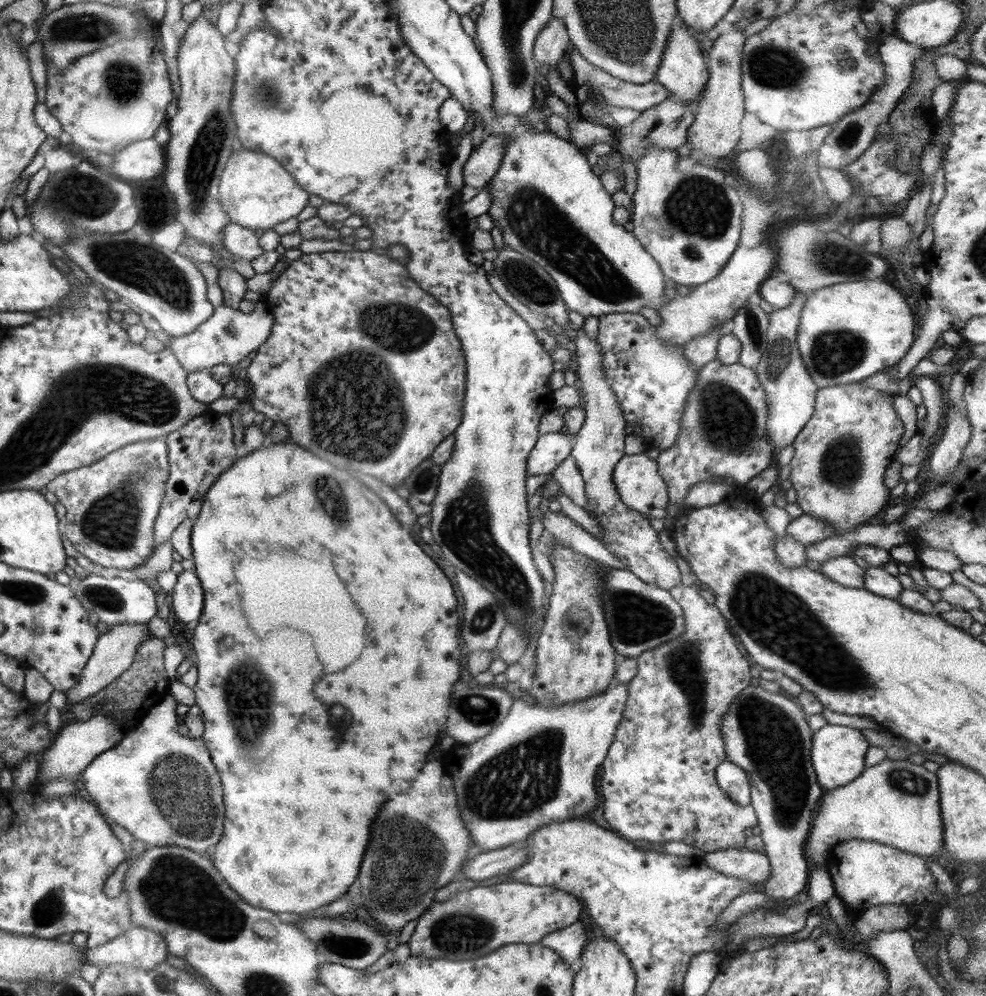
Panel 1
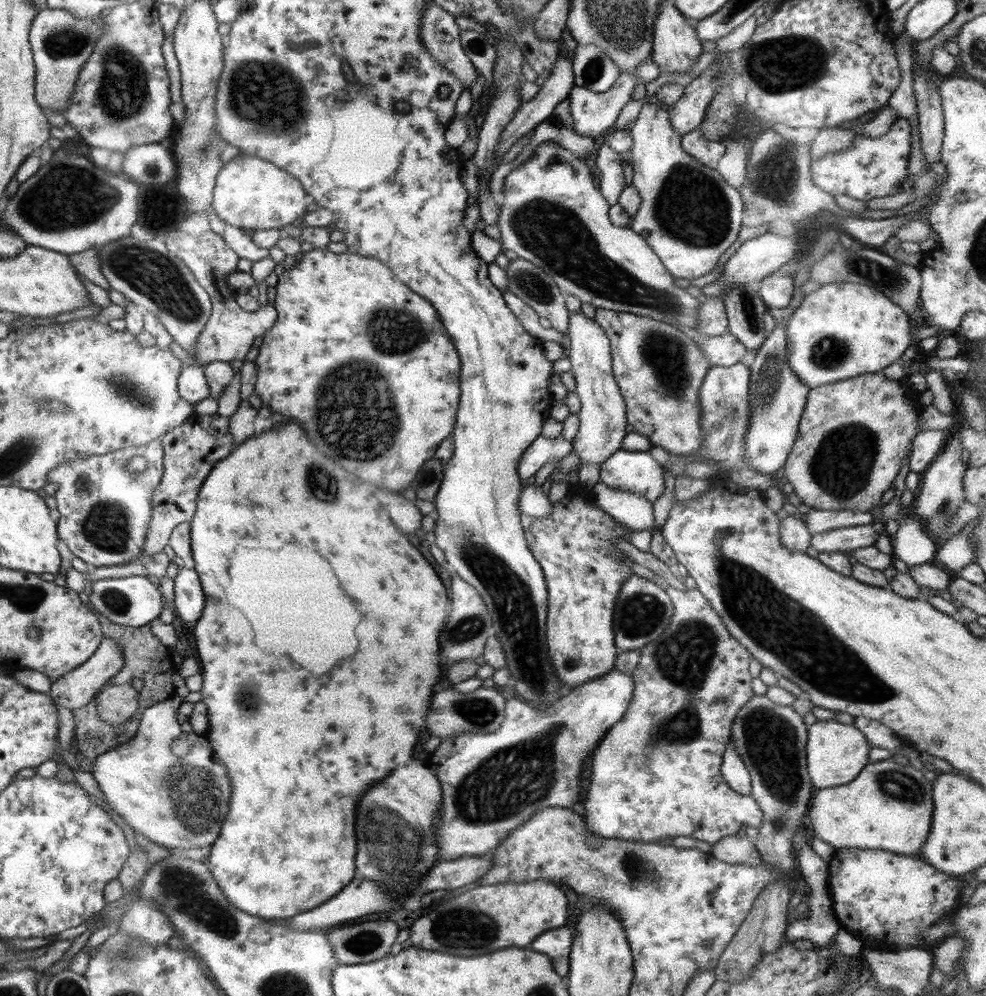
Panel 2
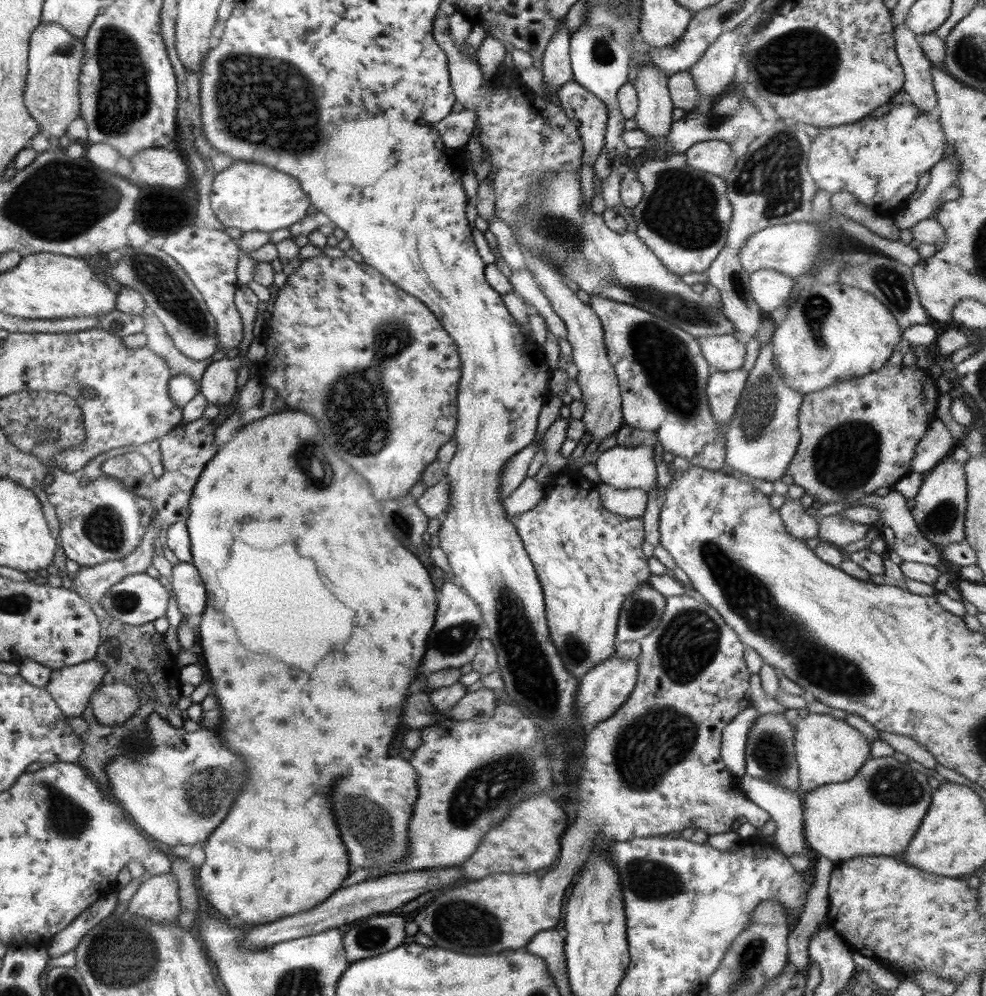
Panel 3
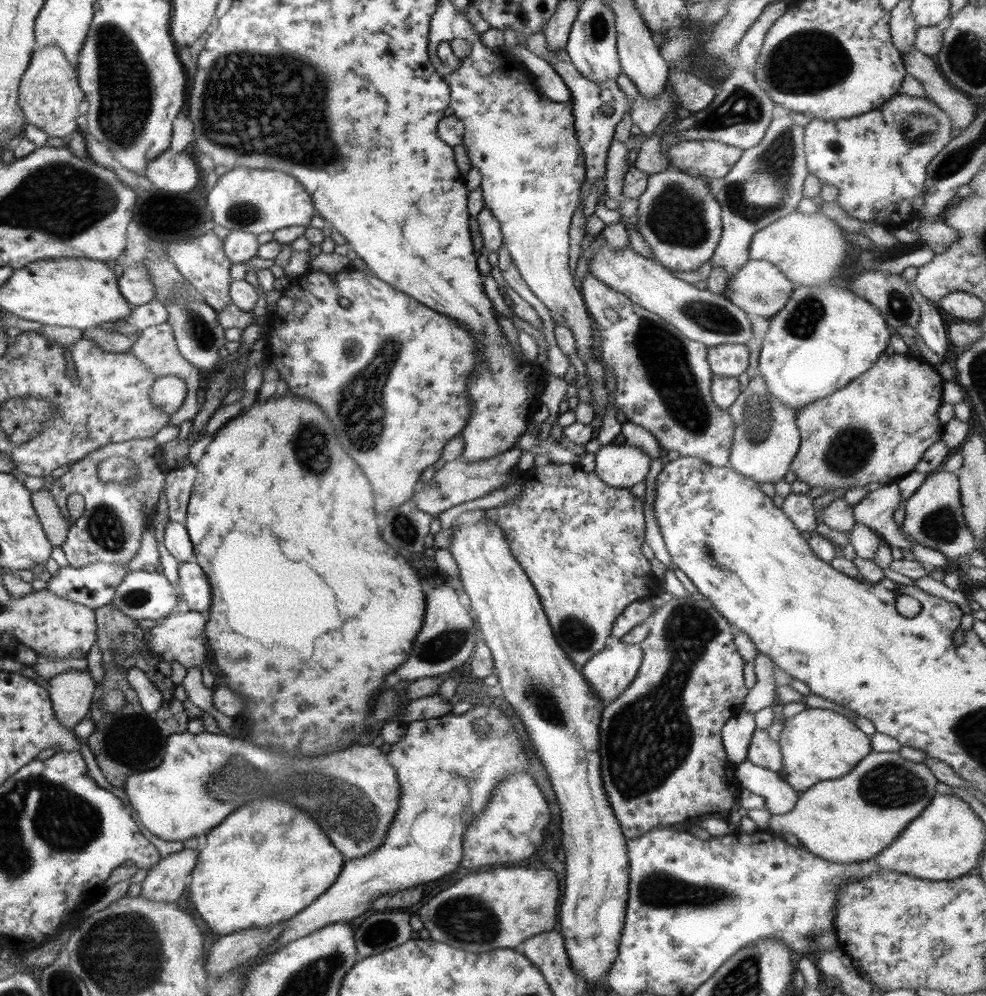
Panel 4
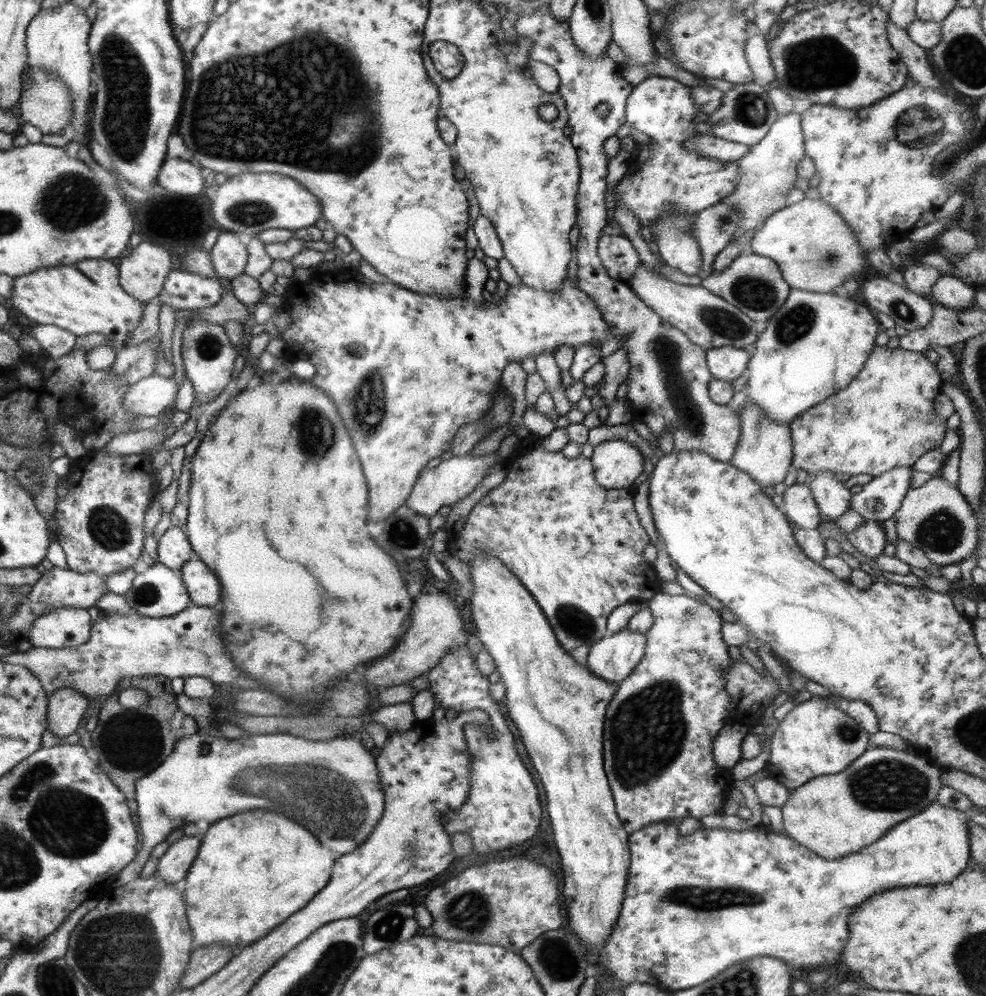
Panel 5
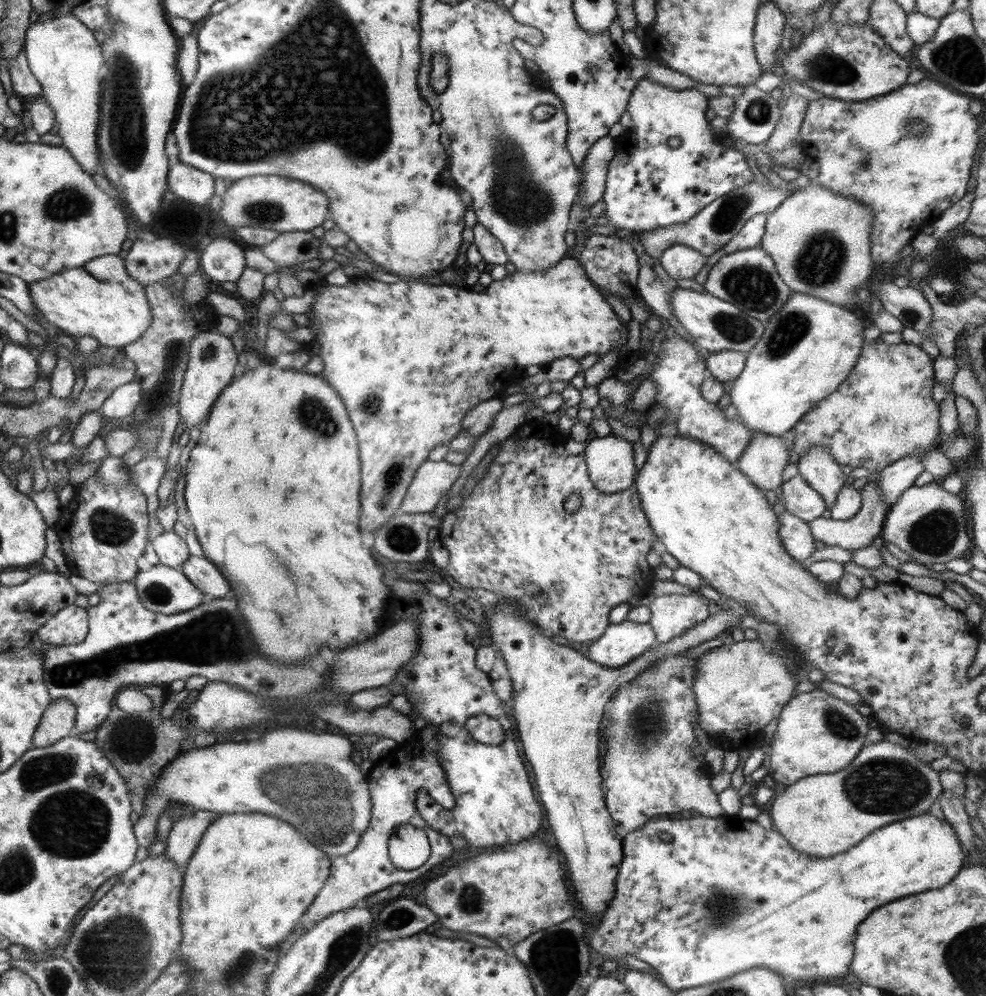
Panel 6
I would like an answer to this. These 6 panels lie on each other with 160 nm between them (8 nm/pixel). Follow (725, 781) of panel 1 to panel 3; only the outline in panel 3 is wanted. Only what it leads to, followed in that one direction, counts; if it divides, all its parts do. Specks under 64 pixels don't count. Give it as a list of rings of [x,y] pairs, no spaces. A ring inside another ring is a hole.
[[[752,706],[745,708],[736,718],[730,721],[723,728],[722,740],[721,740],[721,759],[726,765],[726,769],[730,771],[732,777],[736,777],[740,782],[740,778],[744,777],[744,772],[746,771],[745,763],[745,748],[746,741],[749,731],[749,726],[752,724],[753,720],[758,716],[759,712]]]

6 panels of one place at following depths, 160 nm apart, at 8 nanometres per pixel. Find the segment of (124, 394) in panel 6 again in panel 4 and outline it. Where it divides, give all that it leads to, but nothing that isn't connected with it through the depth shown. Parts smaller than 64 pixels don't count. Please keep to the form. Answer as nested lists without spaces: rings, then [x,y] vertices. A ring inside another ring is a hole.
[[[177,376],[157,377],[150,389],[153,405],[167,415],[178,412],[188,395],[186,383]]]

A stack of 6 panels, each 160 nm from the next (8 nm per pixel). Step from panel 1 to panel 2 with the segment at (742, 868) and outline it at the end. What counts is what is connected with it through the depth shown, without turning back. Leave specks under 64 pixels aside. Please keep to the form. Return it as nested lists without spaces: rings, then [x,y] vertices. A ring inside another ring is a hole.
[[[738,834],[721,838],[713,845],[711,855],[718,860],[726,861],[728,864],[763,864],[760,853],[753,840],[748,836],[742,837]]]

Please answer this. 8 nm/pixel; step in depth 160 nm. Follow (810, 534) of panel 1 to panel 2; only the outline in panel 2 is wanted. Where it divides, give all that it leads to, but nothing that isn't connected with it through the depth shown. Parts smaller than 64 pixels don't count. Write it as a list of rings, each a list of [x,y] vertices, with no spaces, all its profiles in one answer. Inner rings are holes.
[[[811,510],[804,516],[799,516],[804,520],[804,525],[810,529],[810,534],[826,532],[836,528],[871,525],[874,522],[874,516],[869,512],[858,511],[818,511]]]

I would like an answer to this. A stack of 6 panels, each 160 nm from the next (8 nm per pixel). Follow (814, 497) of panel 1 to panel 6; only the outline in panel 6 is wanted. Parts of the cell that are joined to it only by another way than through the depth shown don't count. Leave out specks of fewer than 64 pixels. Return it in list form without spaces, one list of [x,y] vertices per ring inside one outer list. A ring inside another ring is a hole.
[[[870,341],[865,342],[861,348],[861,356],[858,357],[857,363],[851,370],[851,373],[846,377],[846,380],[840,384],[840,386],[830,395],[826,396],[817,402],[810,410],[802,416],[802,418],[791,428],[789,432],[785,432],[781,437],[788,450],[794,450],[796,454],[802,456],[807,450],[810,450],[813,446],[821,446],[829,452],[834,460],[841,464],[841,466],[852,466],[852,468],[867,468],[869,471],[876,470],[881,471],[885,466],[892,464],[895,460],[900,460],[905,456],[911,454],[919,454],[929,450],[939,437],[939,404],[933,399],[932,391],[935,384],[935,370],[933,367],[933,358],[928,356],[922,347],[915,344],[908,344],[902,342],[899,344],[888,345],[883,342]]]

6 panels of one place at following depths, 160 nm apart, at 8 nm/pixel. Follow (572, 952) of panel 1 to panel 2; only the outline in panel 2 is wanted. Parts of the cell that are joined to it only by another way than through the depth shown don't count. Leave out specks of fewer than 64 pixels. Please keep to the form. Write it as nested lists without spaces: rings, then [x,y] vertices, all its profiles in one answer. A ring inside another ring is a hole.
[[[564,925],[539,934],[529,947],[546,955],[552,961],[554,972],[566,980],[569,976],[569,954],[572,941],[572,932]]]

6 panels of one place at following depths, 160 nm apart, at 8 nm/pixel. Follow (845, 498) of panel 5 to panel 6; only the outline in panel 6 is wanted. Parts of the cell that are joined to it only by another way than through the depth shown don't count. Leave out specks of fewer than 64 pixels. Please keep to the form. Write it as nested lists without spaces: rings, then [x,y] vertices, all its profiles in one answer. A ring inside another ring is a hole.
[[[813,446],[799,457],[797,467],[804,480],[826,501],[829,512],[836,505],[848,476],[842,473],[841,464],[825,448]]]

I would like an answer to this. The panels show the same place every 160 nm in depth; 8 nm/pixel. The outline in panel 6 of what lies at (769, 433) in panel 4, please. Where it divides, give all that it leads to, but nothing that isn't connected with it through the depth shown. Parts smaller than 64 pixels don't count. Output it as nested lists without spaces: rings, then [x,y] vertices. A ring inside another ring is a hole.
[[[753,431],[752,438],[735,465],[760,490],[771,495],[781,486],[782,470],[789,464],[789,450],[783,438]]]

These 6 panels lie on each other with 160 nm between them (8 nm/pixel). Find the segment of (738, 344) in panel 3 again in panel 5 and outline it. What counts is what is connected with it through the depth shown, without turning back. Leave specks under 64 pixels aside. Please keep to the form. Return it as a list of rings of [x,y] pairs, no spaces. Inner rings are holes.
[[[731,346],[711,348],[706,351],[707,365],[714,379],[736,380],[749,365],[751,355],[742,348]]]

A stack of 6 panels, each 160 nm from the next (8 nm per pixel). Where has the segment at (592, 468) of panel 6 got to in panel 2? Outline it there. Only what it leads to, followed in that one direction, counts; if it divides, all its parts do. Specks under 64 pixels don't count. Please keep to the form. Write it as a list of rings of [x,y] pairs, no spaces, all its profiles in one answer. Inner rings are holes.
[[[620,449],[601,464],[599,480],[613,490],[640,494],[653,504],[664,492],[664,472],[649,451]]]

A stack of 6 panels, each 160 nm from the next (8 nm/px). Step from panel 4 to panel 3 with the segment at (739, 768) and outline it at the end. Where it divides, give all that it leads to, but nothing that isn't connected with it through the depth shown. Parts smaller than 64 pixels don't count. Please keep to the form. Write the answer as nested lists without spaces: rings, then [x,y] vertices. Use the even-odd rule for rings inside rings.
[[[744,772],[744,777],[740,778],[739,786],[740,790],[744,791],[746,798],[766,810],[777,824],[775,833],[772,835],[777,848],[787,857],[805,854],[809,848],[803,833],[803,795],[801,793],[794,794],[779,784],[746,775],[746,772]]]

